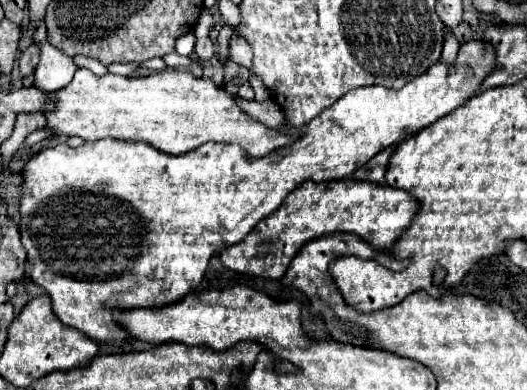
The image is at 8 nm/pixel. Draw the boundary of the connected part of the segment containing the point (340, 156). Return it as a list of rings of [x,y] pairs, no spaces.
[[[471,40],[461,44],[459,48],[459,56],[457,56],[457,64],[455,68],[437,62],[433,64],[423,76],[413,78],[411,82],[407,82],[401,90],[389,90],[385,86],[369,86],[369,88],[355,88],[353,92],[347,92],[347,96],[343,96],[341,100],[337,100],[337,104],[333,104],[333,108],[321,112],[321,116],[317,116],[311,124],[299,128],[299,138],[283,148],[273,150],[271,154],[263,156],[263,158],[251,158],[247,154],[243,154],[241,148],[231,146],[231,144],[215,144],[215,142],[207,142],[203,146],[199,146],[193,152],[181,154],[181,156],[173,156],[173,154],[165,154],[159,152],[157,148],[145,144],[145,142],[133,142],[133,140],[113,140],[113,138],[105,138],[99,142],[85,142],[79,148],[71,148],[65,142],[63,144],[55,144],[51,148],[45,148],[37,154],[31,154],[23,166],[23,184],[21,184],[21,224],[19,224],[19,232],[21,232],[21,244],[27,250],[27,262],[29,266],[29,276],[31,282],[41,286],[53,302],[53,312],[57,314],[57,318],[67,324],[73,326],[81,332],[85,332],[87,336],[99,340],[99,342],[107,342],[107,344],[115,344],[121,346],[127,336],[125,330],[119,328],[113,320],[113,308],[155,308],[155,306],[167,306],[171,302],[177,302],[179,298],[183,298],[187,292],[191,292],[193,288],[197,288],[197,284],[203,278],[203,272],[213,256],[215,250],[221,250],[225,246],[237,244],[241,242],[251,228],[263,220],[265,216],[269,216],[273,210],[277,210],[281,206],[281,200],[295,190],[301,182],[305,180],[313,180],[313,182],[327,182],[327,180],[339,180],[339,178],[347,178],[351,176],[357,168],[361,168],[365,162],[369,162],[375,154],[379,154],[381,150],[393,146],[399,140],[405,140],[409,136],[413,136],[415,132],[419,132],[421,128],[437,122],[439,118],[451,114],[455,108],[459,108],[461,104],[465,104],[473,92],[477,92],[479,84],[485,80],[485,76],[495,68],[495,52],[489,44],[481,42],[481,40]]]

